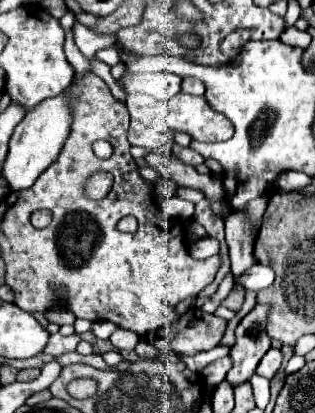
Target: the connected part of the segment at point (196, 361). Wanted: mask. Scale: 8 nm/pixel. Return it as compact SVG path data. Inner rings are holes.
M217 346L213 350L205 350L205 352L199 352L199 354L193 354L193 356L183 356L183 362L189 366L189 370L201 372L209 362L227 356L227 352L229 352L227 346Z

